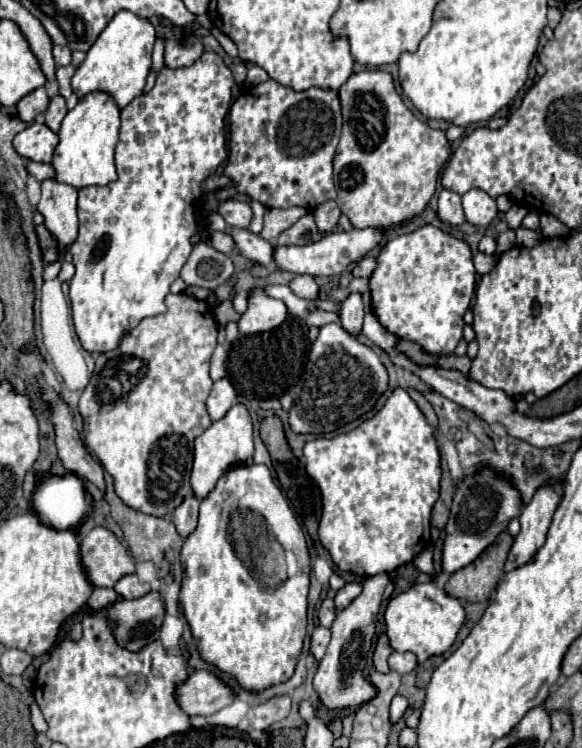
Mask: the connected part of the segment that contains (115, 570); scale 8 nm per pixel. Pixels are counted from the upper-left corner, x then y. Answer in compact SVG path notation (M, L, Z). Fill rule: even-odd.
M95 527L81 539L79 557L93 587L113 587L123 575L135 573L135 561L127 549L103 527Z

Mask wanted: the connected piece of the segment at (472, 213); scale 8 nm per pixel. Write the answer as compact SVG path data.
M471 189L463 195L463 213L465 213L467 223L475 227L485 227L495 219L499 211L497 211L495 201L485 191Z

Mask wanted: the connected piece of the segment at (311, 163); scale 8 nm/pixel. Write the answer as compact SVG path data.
M269 79L261 85L247 89L229 109L229 157L223 175L229 177L229 185L215 195L219 201L233 199L237 193L245 193L265 207L305 207L311 211L319 203L335 199L333 187L333 155L341 135L341 105L335 91L319 91L311 87L307 91L291 91Z

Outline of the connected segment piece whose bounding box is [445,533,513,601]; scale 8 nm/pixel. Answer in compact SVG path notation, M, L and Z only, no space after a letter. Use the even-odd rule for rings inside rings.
M501 533L471 565L449 577L445 583L447 595L465 601L487 601L503 575L503 565L511 545L513 537Z

